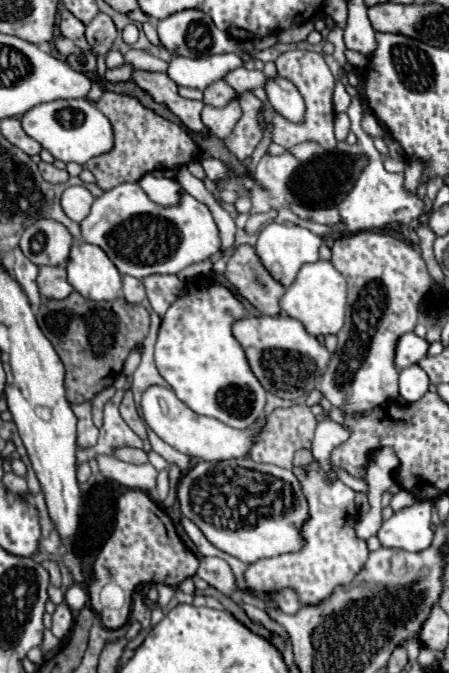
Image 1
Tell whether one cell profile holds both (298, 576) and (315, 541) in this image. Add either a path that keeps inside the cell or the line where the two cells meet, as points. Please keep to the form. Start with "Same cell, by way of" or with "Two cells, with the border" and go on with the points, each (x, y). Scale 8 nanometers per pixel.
Same cell, by way of (306, 561)

